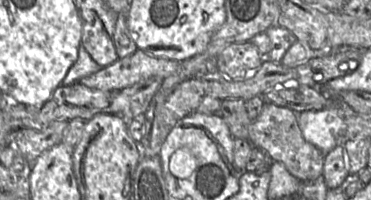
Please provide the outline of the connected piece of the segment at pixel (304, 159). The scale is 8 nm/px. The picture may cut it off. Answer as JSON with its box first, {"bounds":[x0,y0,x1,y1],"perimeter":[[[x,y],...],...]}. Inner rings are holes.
{"bounds":[248,102,325,181],"perimeter":[[[265,102],[260,114],[251,121],[248,141],[262,149],[271,160],[282,163],[300,181],[312,181],[323,175],[325,155],[303,138],[296,113],[291,109]]]}

